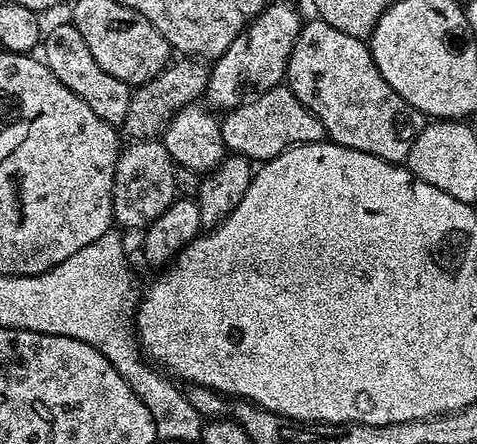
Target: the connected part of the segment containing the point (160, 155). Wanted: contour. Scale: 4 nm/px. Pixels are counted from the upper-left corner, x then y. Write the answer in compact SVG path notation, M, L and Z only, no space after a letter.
M159 139L131 141L119 153L113 178L113 216L120 227L144 230L166 212L178 196L175 188L174 163Z

